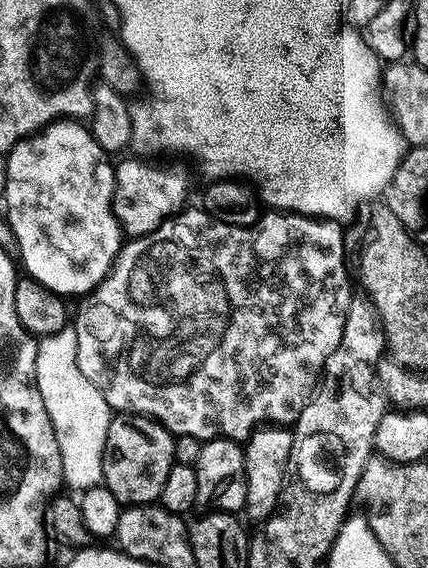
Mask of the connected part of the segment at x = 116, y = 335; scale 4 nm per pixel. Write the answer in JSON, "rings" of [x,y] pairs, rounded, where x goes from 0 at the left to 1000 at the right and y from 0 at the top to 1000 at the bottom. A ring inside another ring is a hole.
{"rings":[[[470,366],[428,368],[418,375],[409,375],[383,389],[355,410],[336,414],[329,419],[306,417],[301,424],[278,440],[266,465],[257,472],[245,493],[227,504],[213,516],[199,519],[189,526],[192,532],[182,539],[182,555],[171,555],[168,572],[178,585],[178,634],[187,641],[187,655],[196,655],[196,662],[206,662],[206,669],[215,669],[215,676],[234,690],[234,697],[243,697],[243,704],[255,711],[259,724],[283,725],[287,729],[334,729],[339,736],[355,736],[376,746],[383,755],[397,759],[400,764],[414,768],[458,768],[474,775],[495,771],[540,771],[544,778],[565,782],[575,773],[593,762],[596,757],[619,752],[624,746],[647,746],[652,752],[668,754],[694,743],[701,725],[710,725],[715,713],[724,710],[724,699],[734,695],[734,688],[743,683],[743,674],[752,664],[752,650],[748,641],[762,641],[766,627],[776,627],[776,620],[785,620],[785,606],[794,606],[794,592],[804,592],[804,563],[808,551],[822,530],[818,519],[818,496],[822,504],[822,482],[808,477],[808,426],[799,421],[801,400],[787,391],[764,391],[748,384],[722,384],[715,377],[682,377],[675,373],[629,373],[614,375],[600,391],[591,391],[584,398],[544,398],[542,394],[523,394],[514,387],[505,387],[495,379],[484,377]]]}

